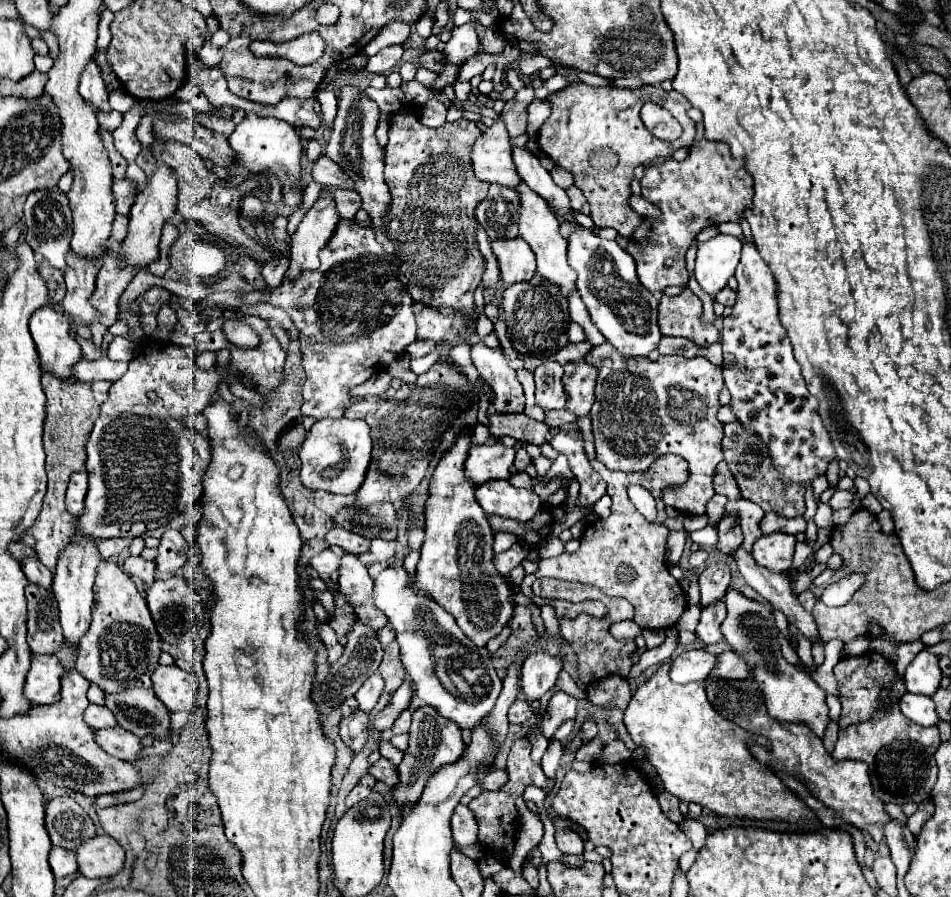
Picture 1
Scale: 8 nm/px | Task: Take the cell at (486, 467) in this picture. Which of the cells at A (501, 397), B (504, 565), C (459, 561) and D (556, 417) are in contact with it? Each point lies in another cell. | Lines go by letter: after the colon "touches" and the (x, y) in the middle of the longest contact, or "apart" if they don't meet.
A: apart
B: apart
C: touches (465, 469)
D: apart

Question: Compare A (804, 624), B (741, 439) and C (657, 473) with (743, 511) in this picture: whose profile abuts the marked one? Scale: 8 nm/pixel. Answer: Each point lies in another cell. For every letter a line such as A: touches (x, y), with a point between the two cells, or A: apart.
A: touches (746, 550)
B: touches (755, 503)
C: apart

